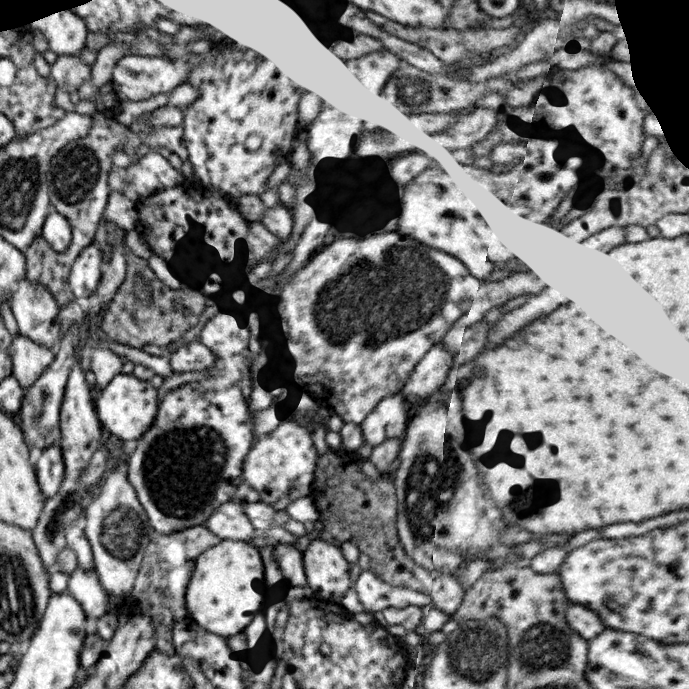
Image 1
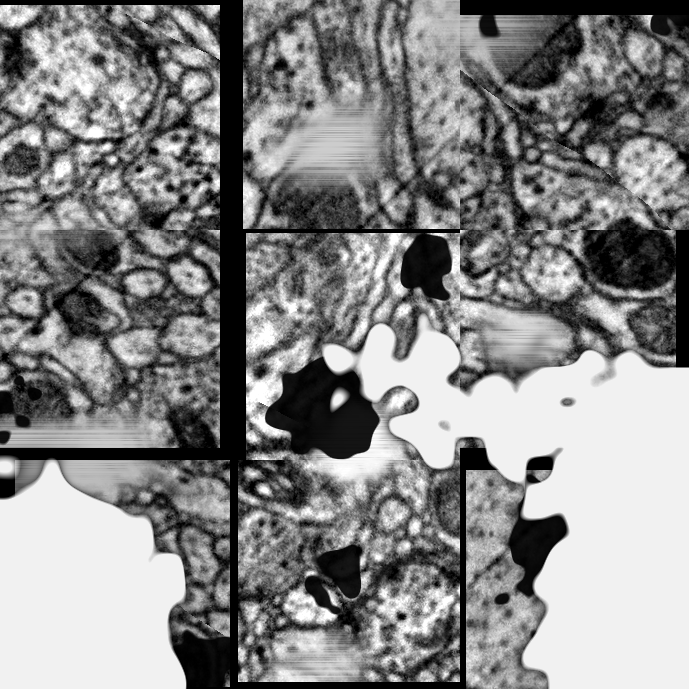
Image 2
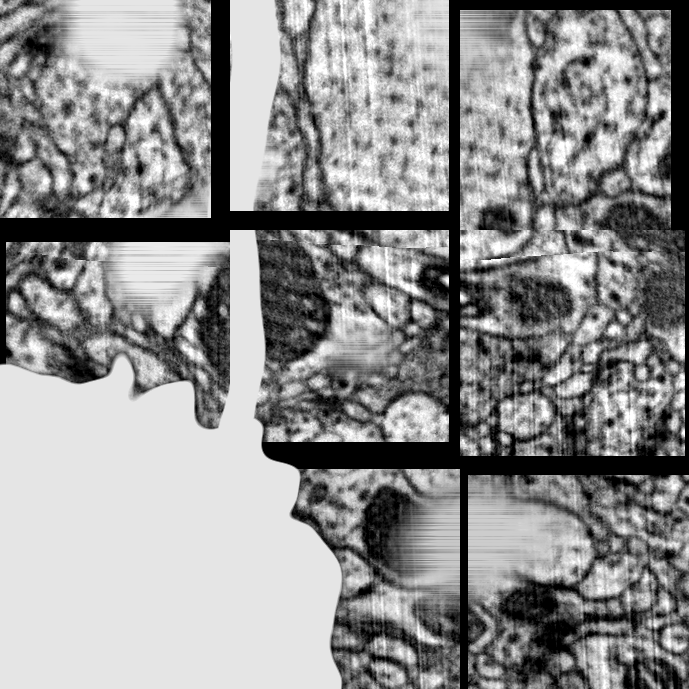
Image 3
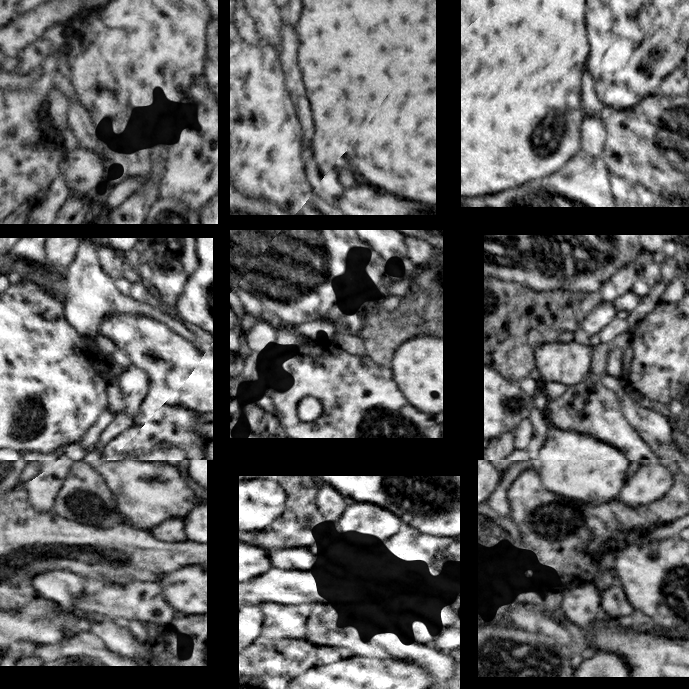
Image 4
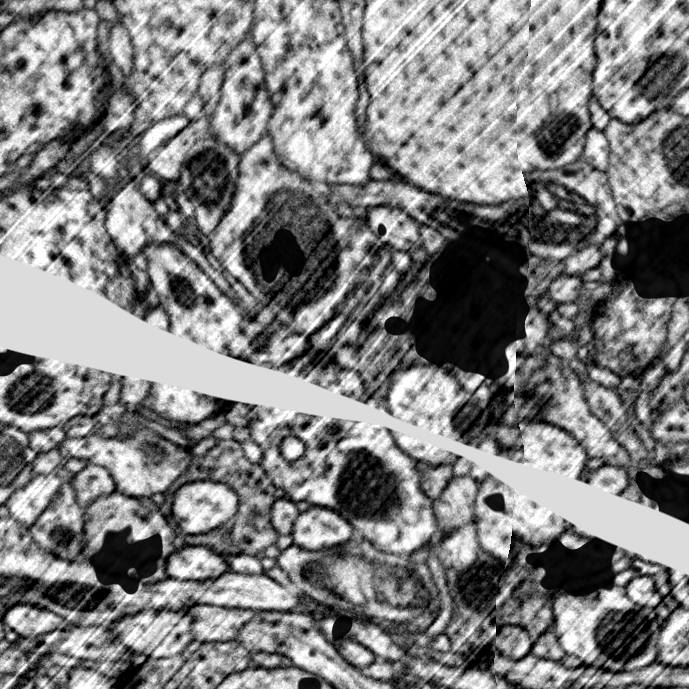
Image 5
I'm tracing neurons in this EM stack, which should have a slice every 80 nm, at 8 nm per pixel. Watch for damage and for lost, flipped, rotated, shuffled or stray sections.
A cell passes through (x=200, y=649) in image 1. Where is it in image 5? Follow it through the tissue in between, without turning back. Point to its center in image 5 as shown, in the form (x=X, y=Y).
(x=605, y=481)

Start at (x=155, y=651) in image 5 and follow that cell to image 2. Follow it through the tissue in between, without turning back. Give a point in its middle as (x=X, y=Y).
(x=197, y=336)

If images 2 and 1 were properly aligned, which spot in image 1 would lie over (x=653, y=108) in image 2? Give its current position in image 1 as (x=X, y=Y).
(x=339, y=444)

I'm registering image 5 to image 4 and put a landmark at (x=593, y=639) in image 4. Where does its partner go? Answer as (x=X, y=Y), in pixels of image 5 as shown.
(x=516, y=680)

